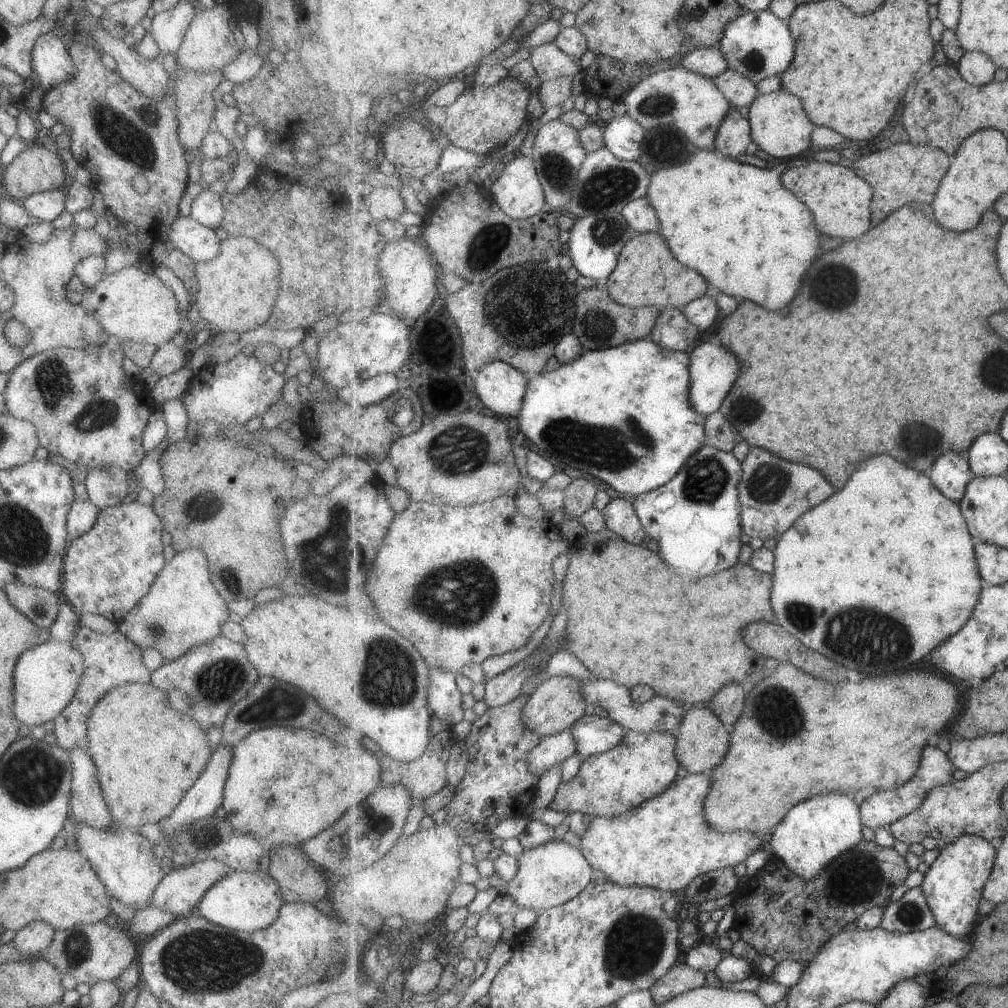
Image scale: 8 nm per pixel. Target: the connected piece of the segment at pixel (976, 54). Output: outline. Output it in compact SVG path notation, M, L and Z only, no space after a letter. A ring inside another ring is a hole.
M965 51L957 64L964 79L975 86L989 84L998 68L995 61L983 51Z

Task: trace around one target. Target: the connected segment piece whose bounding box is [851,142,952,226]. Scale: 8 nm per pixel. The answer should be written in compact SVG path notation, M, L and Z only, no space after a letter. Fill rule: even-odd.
M896 143L890 147L860 156L851 167L861 178L868 180L874 188L872 200L873 226L885 220L893 210L909 203L932 205L945 174L951 168L952 157L944 150L929 145Z

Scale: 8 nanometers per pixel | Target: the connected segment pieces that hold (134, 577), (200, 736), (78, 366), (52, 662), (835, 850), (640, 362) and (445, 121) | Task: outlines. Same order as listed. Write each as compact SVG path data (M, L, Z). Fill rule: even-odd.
M123 500L118 505L98 509L98 512L95 524L85 534L69 540L63 558L63 586L59 595L77 612L99 614L117 623L137 604L141 596L145 596L166 562L162 555L162 524L151 505L142 505L137 500Z
M150 682L125 683L108 690L105 696L91 708L87 718L87 749L96 768L96 778L107 810L117 827L136 830L143 824L159 823L169 816L175 806L210 759L206 730L199 728L188 714L177 712L169 706L167 694Z
M109 337L99 352L59 347L27 358L7 374L8 382L2 394L8 413L33 424L38 446L46 448L49 453L89 469L116 466L129 473L143 460L142 432L156 405L150 397L148 385L137 377L125 375L121 367L123 358L120 341L115 337Z
M47 640L19 654L13 672L13 716L30 728L53 720L73 698L85 670L81 654L63 640Z
M839 792L821 794L797 804L776 826L771 832L771 853L782 858L799 876L813 880L829 862L863 842L863 825L860 804L853 796Z
M643 339L626 342L611 348L586 349L585 354L581 358L577 358L575 362L569 362L569 364L560 363L554 371L541 372L530 377L523 408L521 408L521 414L517 417L520 430L541 450L549 452L549 454L555 454L559 460L563 460L567 464L573 464L575 468L599 478L599 480L610 485L620 495L632 494L634 497L644 495L650 490L655 490L667 484L667 482L671 482L681 472L681 468L685 468L689 458L695 452L699 452L699 448L703 448L706 445L707 432L705 430L705 422L707 422L707 416L699 414L693 408L693 404L691 404L690 364L690 353L672 351L663 348L655 341Z
M506 77L495 85L467 87L449 106L421 111L429 122L445 133L451 145L483 156L489 155L495 148L504 147L509 138L521 130L525 121L530 121L527 113L530 96L526 82Z

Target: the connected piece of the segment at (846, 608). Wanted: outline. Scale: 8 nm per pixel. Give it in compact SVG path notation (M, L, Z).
M873 456L859 464L859 468L853 472L849 482L841 492L835 492L829 500L811 508L784 535L777 539L775 552L775 572L773 572L772 605L775 610L776 622L793 633L805 646L818 653L831 656L841 666L861 670L865 674L875 672L893 672L901 670L905 666L913 666L921 658L933 652L943 640L949 640L955 636L971 620L981 592L985 587L984 579L979 572L977 562L977 541L975 540L968 520L957 501L951 500L937 488L936 484L926 473L911 470L909 466L897 462L891 456Z

